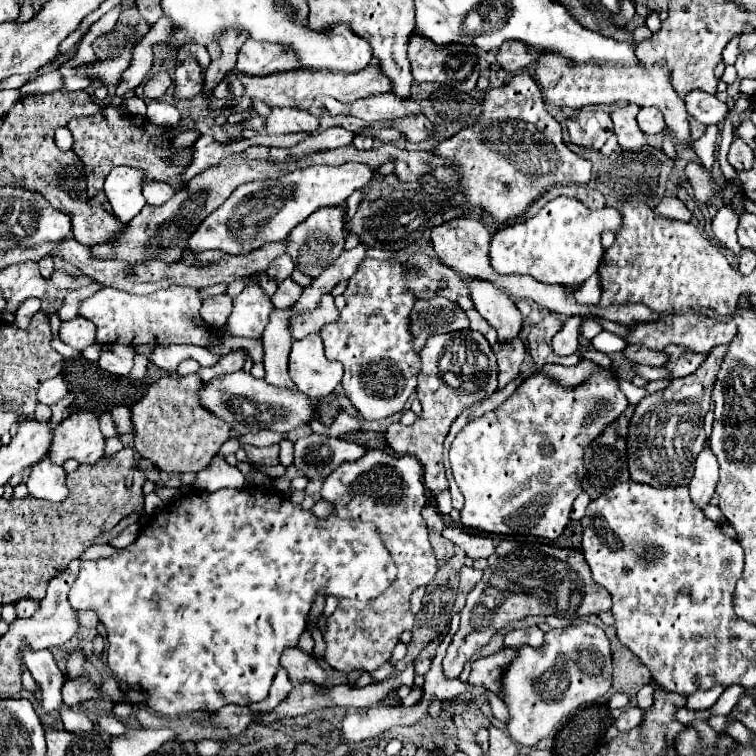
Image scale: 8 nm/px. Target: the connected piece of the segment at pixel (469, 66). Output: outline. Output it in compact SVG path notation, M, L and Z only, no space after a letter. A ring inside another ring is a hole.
M413 34L409 38L407 58L413 66L415 82L425 82L425 80L445 82L445 84L459 88L461 92L471 92L477 84L477 78L479 78L479 64L477 64L477 48L475 46L461 46L461 44L433 46L433 42L429 42L429 38L421 38L421 34Z

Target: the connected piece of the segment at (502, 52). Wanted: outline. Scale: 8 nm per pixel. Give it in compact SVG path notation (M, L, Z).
M507 40L501 44L501 48L497 52L497 62L505 70L511 70L511 72L527 68L533 62L533 48L525 46L525 42Z

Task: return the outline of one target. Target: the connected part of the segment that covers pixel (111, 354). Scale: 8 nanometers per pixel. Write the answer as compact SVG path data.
M105 346L105 350L101 352L99 358L99 366L101 370L109 372L109 374L117 374L117 376L129 376L131 368L133 368L133 358L135 358L135 350L133 346Z

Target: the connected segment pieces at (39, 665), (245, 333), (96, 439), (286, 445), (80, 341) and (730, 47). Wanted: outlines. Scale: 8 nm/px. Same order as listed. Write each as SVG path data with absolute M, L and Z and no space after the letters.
M27 650L25 664L31 670L35 682L41 690L41 706L47 714L61 710L61 688L63 688L63 672L57 668L53 654L49 650Z
M259 282L243 288L239 296L233 298L233 312L225 328L233 336L241 338L259 338L269 322L269 314L275 310L271 296L259 286Z
M77 412L57 426L49 458L53 464L63 464L69 458L81 464L95 464L103 458L103 450L105 438L99 430L97 416L91 412Z
M283 438L279 442L279 446L281 446L281 458L279 458L281 464L291 466L291 462L293 462L293 442L289 438Z
M81 316L67 320L67 322L61 322L61 328L59 328L61 340L77 350L91 346L95 342L95 332L97 330L95 330L93 322L89 322L87 318L81 318Z
M733 38L733 40L725 46L725 50L723 50L723 60L725 60L725 64L735 64L735 58L737 58L737 54L739 54L737 42L739 42L739 38Z

